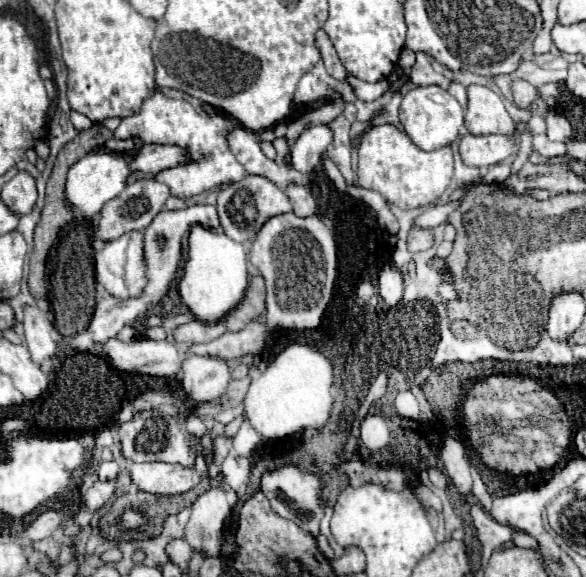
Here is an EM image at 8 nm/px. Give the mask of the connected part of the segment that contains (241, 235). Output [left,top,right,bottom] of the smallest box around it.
[218,176,292,242]

